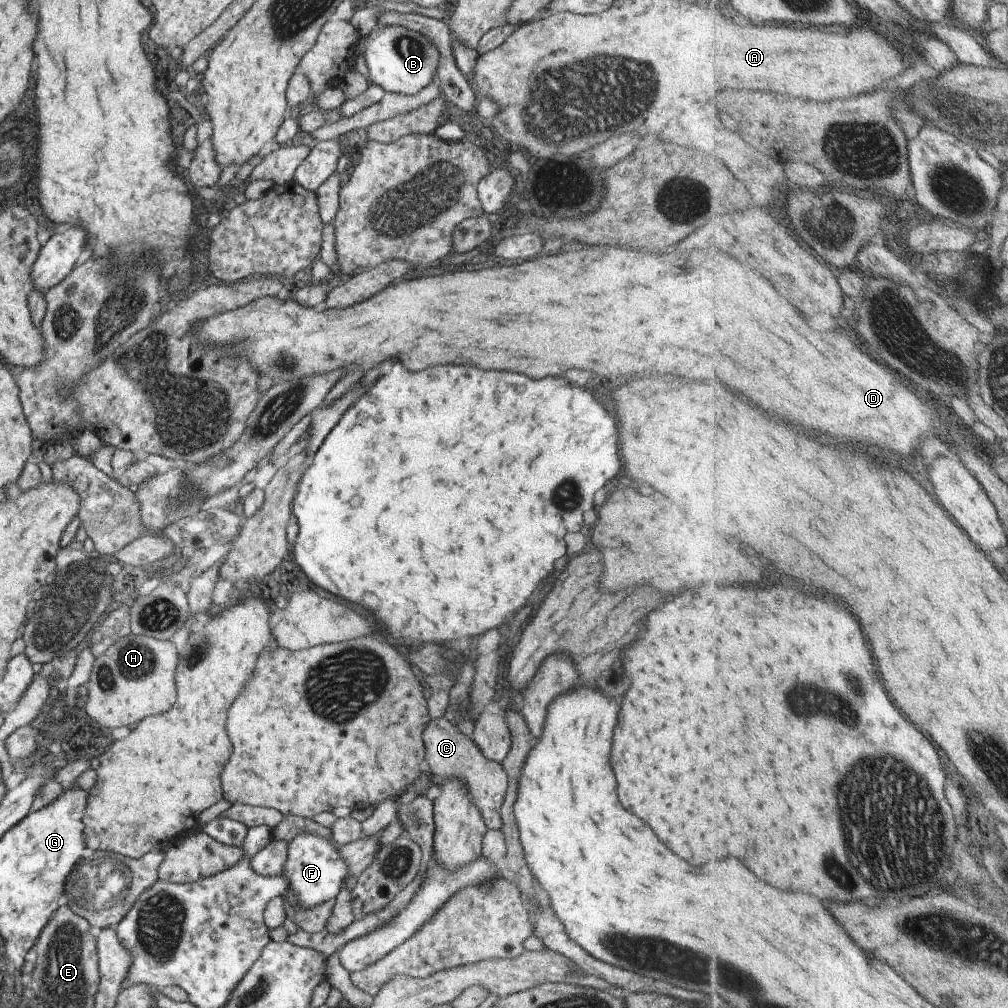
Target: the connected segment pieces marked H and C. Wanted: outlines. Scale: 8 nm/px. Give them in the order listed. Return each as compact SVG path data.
M129 634L116 640L92 663L84 711L103 728L132 728L145 716L163 714L175 700L173 686L179 652L169 641Z
M444 717L430 719L422 732L425 754L423 764L430 772L448 781L464 784L470 803L477 807L486 828L498 830L501 826L500 806L508 789L508 776L500 763L485 758L470 733L460 731Z

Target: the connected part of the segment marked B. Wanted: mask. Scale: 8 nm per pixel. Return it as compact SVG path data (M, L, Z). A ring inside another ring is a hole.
M377 27L371 30L367 35L362 36L360 39L360 44L355 46L356 50L353 52L353 56L355 55L358 50L363 50L363 58L365 59L365 64L367 68L367 75L366 80L369 80L369 85L377 85L380 86L386 93L399 93L400 95L416 95L421 88L425 88L431 81L436 79L435 70L437 70L437 59L438 54L437 50L435 49L435 46L429 41L425 35L421 35L421 33L418 33L416 31L411 31L408 29L405 29L403 27Z

